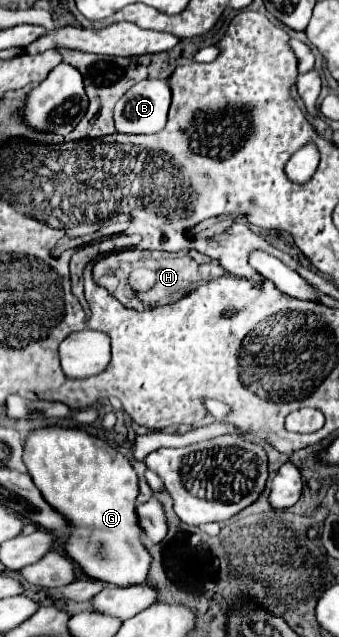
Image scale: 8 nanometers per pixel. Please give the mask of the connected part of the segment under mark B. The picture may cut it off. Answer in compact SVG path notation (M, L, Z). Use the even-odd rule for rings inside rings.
M141 80L133 88L127 90L127 94L115 104L115 128L117 132L125 134L157 134L165 128L167 122L167 110L171 104L171 88L169 80Z

